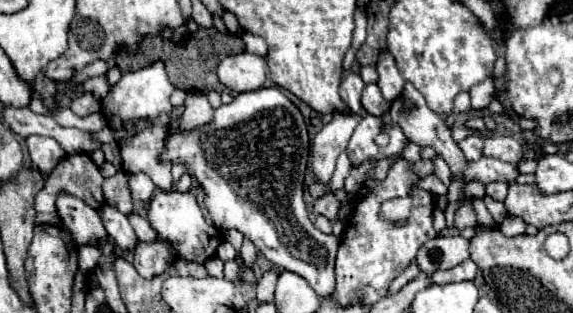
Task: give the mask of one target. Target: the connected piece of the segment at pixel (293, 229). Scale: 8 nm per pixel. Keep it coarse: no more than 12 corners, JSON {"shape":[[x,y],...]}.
{"shape":[[277,89],[169,135],[217,229],[335,289],[339,241],[307,217],[309,135]]}

